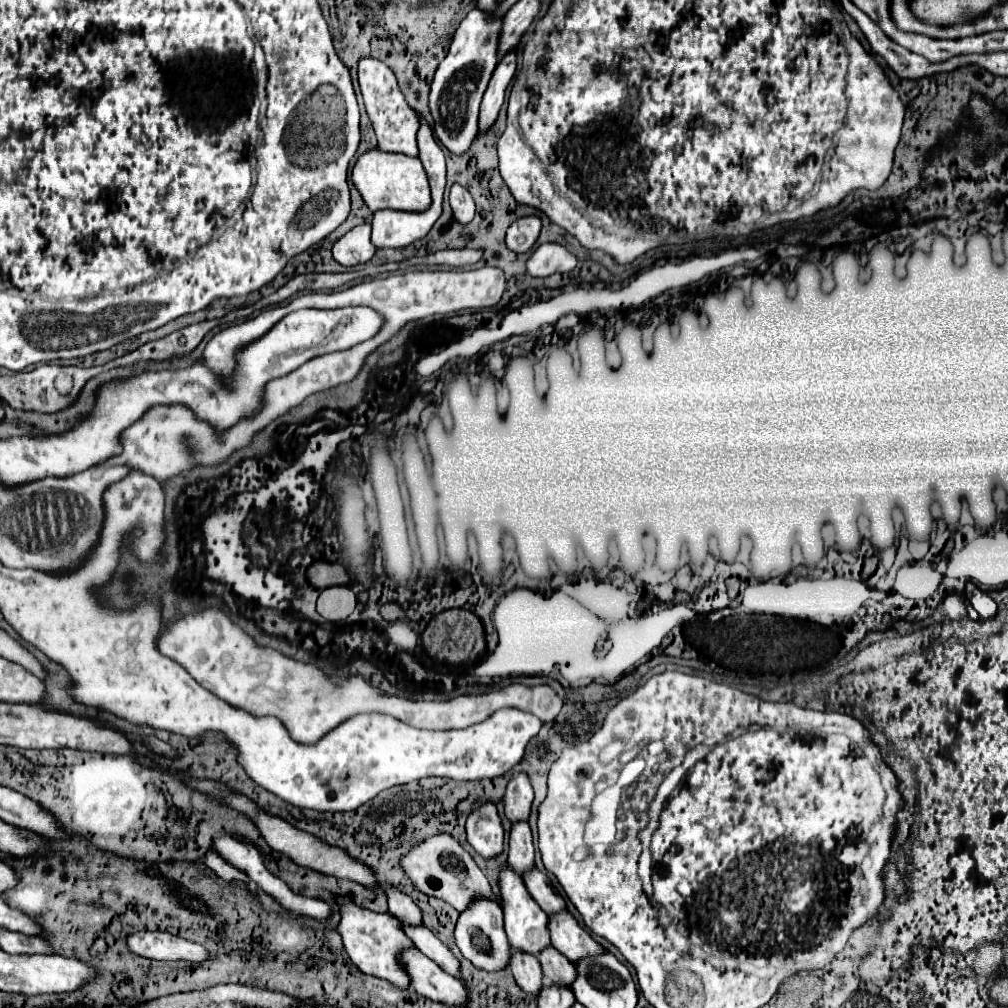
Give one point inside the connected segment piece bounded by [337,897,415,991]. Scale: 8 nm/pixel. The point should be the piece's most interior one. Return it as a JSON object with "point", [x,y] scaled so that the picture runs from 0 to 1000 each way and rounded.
{"point":[370,933]}

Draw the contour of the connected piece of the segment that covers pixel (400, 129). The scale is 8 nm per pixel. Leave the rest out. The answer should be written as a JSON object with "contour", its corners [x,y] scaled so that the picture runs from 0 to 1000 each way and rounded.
{"contour":[[[358,57],[356,59],[356,84],[358,84],[362,108],[366,112],[366,118],[370,120],[370,126],[374,132],[376,148],[386,150],[386,152],[400,152],[400,154],[414,156],[412,132],[414,132],[416,120],[414,120],[412,110],[402,102],[400,92],[396,92],[396,86],[394,86],[394,80],[392,80],[392,74],[388,72],[388,68],[376,59]]]}

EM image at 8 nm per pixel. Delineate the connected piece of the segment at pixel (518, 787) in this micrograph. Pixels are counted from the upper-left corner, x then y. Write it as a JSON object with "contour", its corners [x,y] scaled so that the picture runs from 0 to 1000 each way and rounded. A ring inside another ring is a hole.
{"contour":[[[513,767],[501,785],[501,809],[507,816],[523,814],[529,799],[529,783],[525,777],[525,771],[521,767]]]}

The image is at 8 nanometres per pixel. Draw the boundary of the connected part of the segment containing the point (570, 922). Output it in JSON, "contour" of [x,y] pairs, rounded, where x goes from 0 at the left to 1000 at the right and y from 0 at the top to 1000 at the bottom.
{"contour":[[[559,904],[551,910],[545,910],[547,918],[547,938],[559,945],[566,955],[572,955],[576,951],[588,949],[588,947],[598,947],[602,941],[592,936],[570,912],[566,906]]]}

